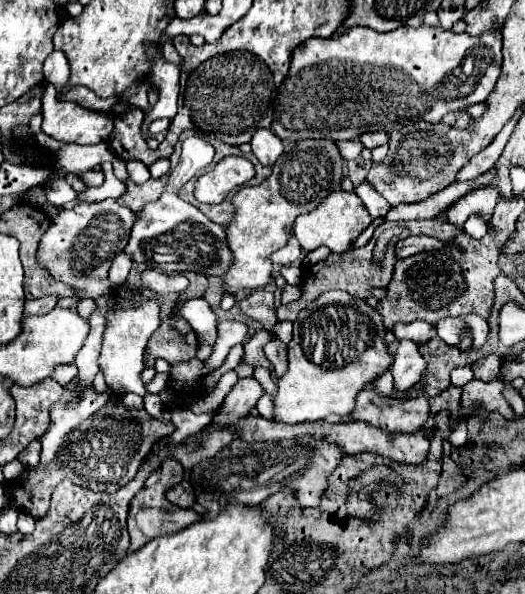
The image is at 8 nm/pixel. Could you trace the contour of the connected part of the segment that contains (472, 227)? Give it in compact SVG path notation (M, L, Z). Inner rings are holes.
M474 214L474 216L470 216L468 222L464 224L464 230L466 230L470 236L474 236L474 238L482 238L482 236L486 234L486 230L488 230L488 222Z

